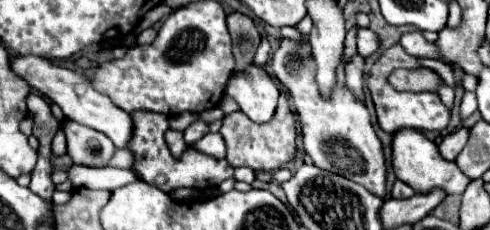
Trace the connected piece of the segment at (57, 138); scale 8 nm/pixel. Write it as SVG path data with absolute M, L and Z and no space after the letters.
M60 123L56 135L54 135L54 141L52 141L52 153L54 155L64 155L66 153L66 137L64 137L64 123Z

